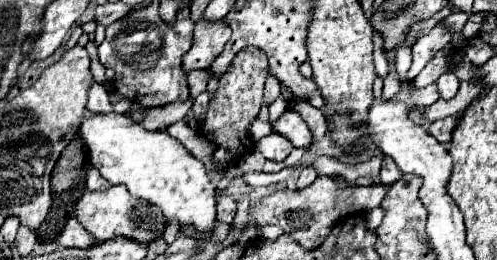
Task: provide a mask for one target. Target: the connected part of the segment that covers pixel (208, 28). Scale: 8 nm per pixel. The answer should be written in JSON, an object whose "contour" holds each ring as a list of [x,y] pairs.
{"contour":[[[202,19],[194,27],[194,43],[182,59],[184,73],[188,75],[194,69],[208,69],[212,61],[222,53],[226,41],[230,39],[230,33],[232,31],[224,29],[224,21],[208,23]]]}

